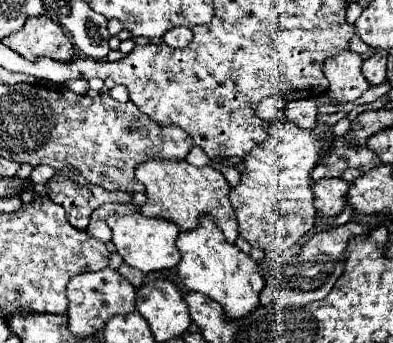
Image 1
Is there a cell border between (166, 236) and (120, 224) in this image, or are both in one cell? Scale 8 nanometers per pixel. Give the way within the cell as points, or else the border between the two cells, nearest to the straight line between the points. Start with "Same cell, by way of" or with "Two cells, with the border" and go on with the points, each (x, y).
Same cell, by way of (155, 230)

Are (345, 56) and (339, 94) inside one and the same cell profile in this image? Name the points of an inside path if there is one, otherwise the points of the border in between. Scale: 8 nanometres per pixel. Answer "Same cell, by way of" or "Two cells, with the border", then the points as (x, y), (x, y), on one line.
Same cell, by way of (336, 90)

